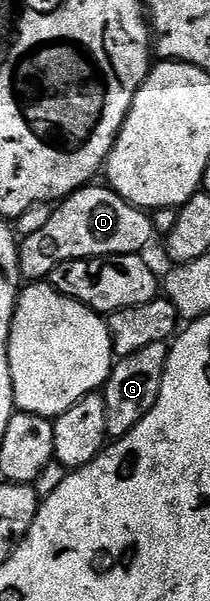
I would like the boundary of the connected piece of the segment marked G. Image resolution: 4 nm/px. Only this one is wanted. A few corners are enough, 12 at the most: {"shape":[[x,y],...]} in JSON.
{"shape":[[169,345],[112,365],[106,430],[125,436],[158,402]]}

